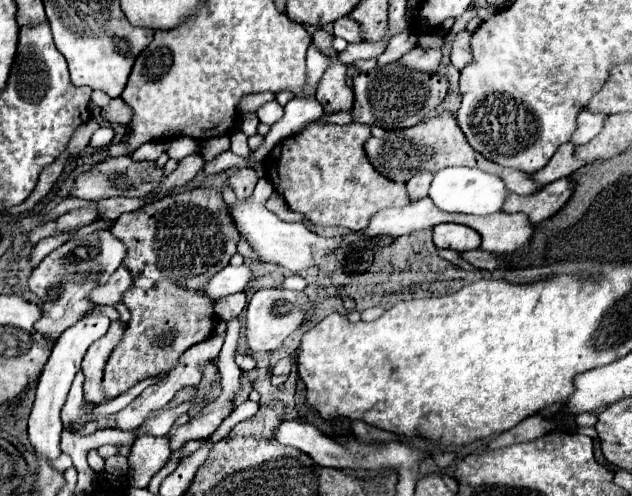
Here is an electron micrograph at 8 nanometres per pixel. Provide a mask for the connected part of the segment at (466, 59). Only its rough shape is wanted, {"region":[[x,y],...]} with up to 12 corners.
{"region":[[470,32],[454,36],[450,60],[458,70],[472,62]]}

